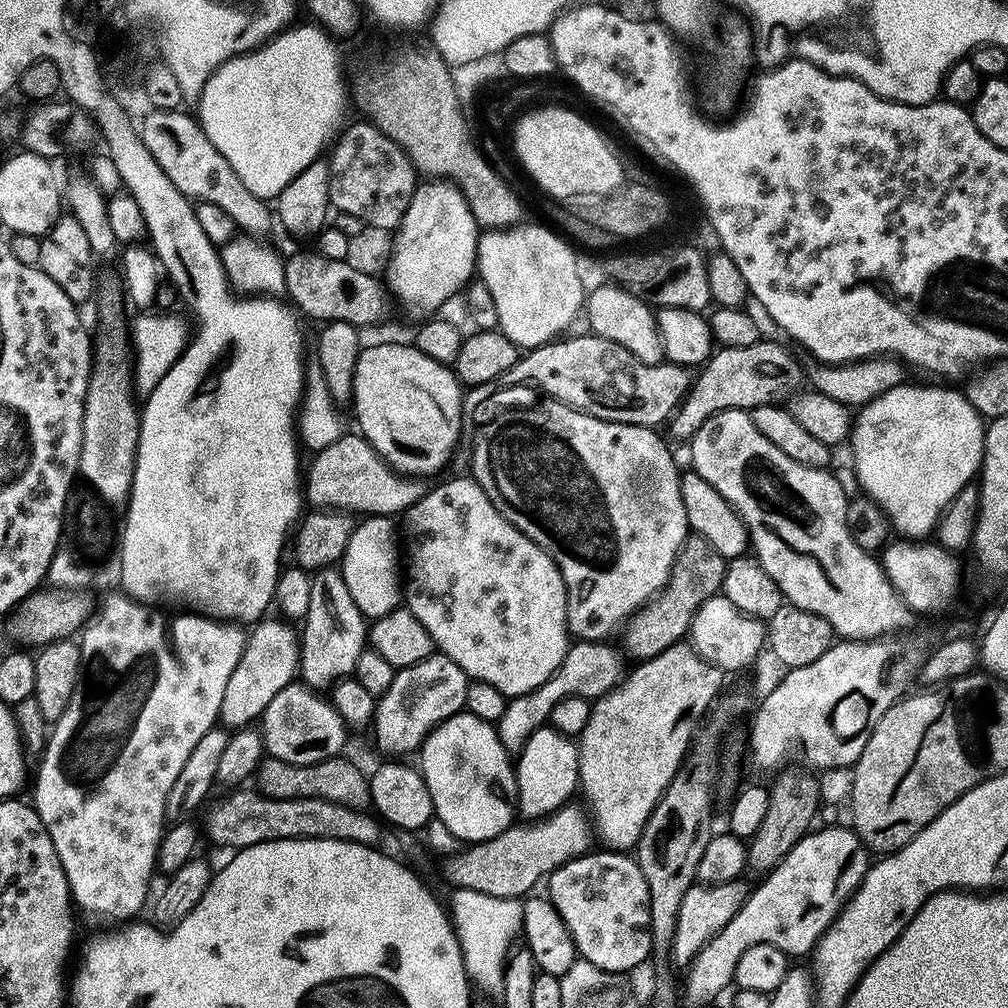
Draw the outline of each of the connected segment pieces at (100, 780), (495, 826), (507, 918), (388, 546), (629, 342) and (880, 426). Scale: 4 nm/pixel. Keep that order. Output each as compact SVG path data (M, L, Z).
M123 594L108 596L101 604L95 605L88 623L78 636L82 661L79 681L70 702L51 725L44 751L39 757L40 769L36 772L34 807L54 842L54 850L62 862L62 870L68 879L68 891L72 894L75 907L79 911L81 908L96 916L105 916L108 920L120 920L116 922L128 922L139 917L136 915L139 914L140 907L149 903L148 883L152 880L152 871L155 873L158 868L156 851L160 848L162 829L166 824L166 798L170 794L170 786L174 786L182 766L186 766L186 758L190 758L194 746L198 746L198 738L217 727L222 694L226 694L226 682L230 682L230 674L234 674L234 666L238 666L246 643L246 632L240 629L243 627L239 623L221 622L199 614L176 614L173 620L167 620L156 612L159 611Z
M456 712L446 722L442 722L431 732L418 749L418 767L430 790L434 816L446 824L450 832L460 842L469 845L481 844L483 840L494 838L505 832L514 823L516 804L516 770L513 757L504 749L495 727L489 721L474 714Z
M457 888L451 893L450 919L456 930L456 938L460 941L460 953L464 955L464 968L468 971L468 979L484 992L500 994L504 984L504 970L508 964L509 953L514 948L512 939L521 935L524 926L524 909L519 899L507 900L494 898L490 894L478 894L478 890Z
M370 516L352 529L352 537L344 551L342 571L350 598L358 602L358 610L365 618L390 614L402 604L402 560L396 557L398 528L387 516Z
M604 282L587 293L586 296L586 316L588 312L588 324L595 335L606 338L634 354L647 364L658 364L664 360L664 351L660 335L656 329L656 318L653 309L648 309L642 301L639 300L635 291L629 290L623 286L617 286L612 282Z
M905 382L896 388L886 390L878 398L874 398L870 403L863 405L855 413L850 433L850 445L852 444L852 464L856 467L856 480L864 487L861 488L863 495L873 500L887 514L891 531L897 537L916 542L921 538L928 538L933 535L936 523L940 520L940 515L952 501L954 494L958 494L958 490L962 490L968 484L973 483L974 477L979 473L980 461L984 458L985 427L985 421L980 413L974 410L974 406L968 401L968 397L963 391L955 392L952 388L923 388L922 385L911 384L911 382Z

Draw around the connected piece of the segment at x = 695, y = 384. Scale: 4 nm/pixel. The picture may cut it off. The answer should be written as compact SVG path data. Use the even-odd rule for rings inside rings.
M768 338L754 342L754 346L717 347L695 373L688 395L671 417L671 439L691 441L693 434L714 414L731 408L751 410L763 404L775 404L791 397L801 387L799 384L799 362L782 345Z

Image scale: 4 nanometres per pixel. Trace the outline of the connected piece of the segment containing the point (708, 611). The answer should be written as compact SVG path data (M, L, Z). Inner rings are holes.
M717 594L702 602L702 606L694 614L690 643L703 660L732 674L739 668L752 666L759 652L766 648L766 624L765 621L756 620L738 610L738 606L730 602L730 598Z

